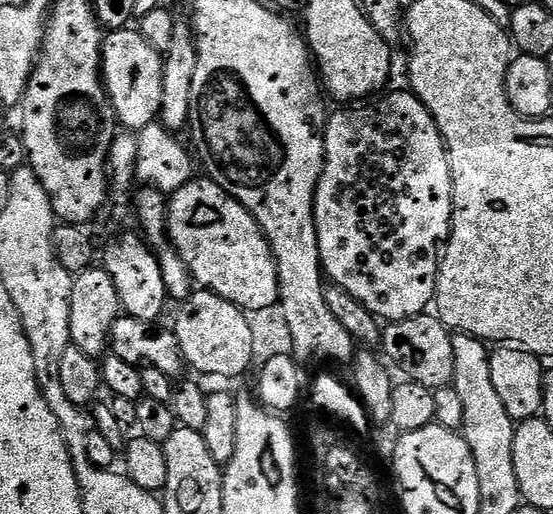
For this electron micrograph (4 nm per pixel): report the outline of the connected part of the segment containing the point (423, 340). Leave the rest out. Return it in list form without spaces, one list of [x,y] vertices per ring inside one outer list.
[[[422,314],[406,320],[386,323],[379,344],[380,347],[385,347],[384,355],[388,363],[393,366],[398,364],[405,371],[404,375],[408,379],[434,390],[452,385],[455,370],[453,336],[450,329],[446,328],[436,315]]]

